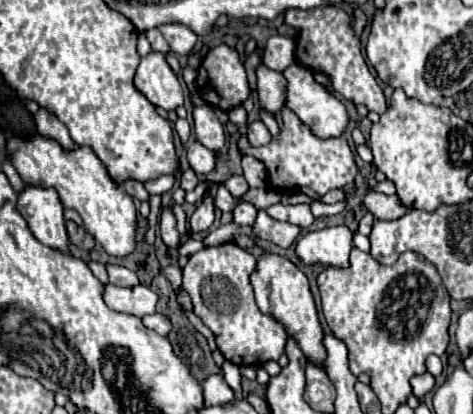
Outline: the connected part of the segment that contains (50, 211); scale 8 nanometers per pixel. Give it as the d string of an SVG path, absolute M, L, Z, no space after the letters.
M25 184L17 198L17 212L27 220L39 242L67 252L69 238L65 232L63 206L55 188Z

